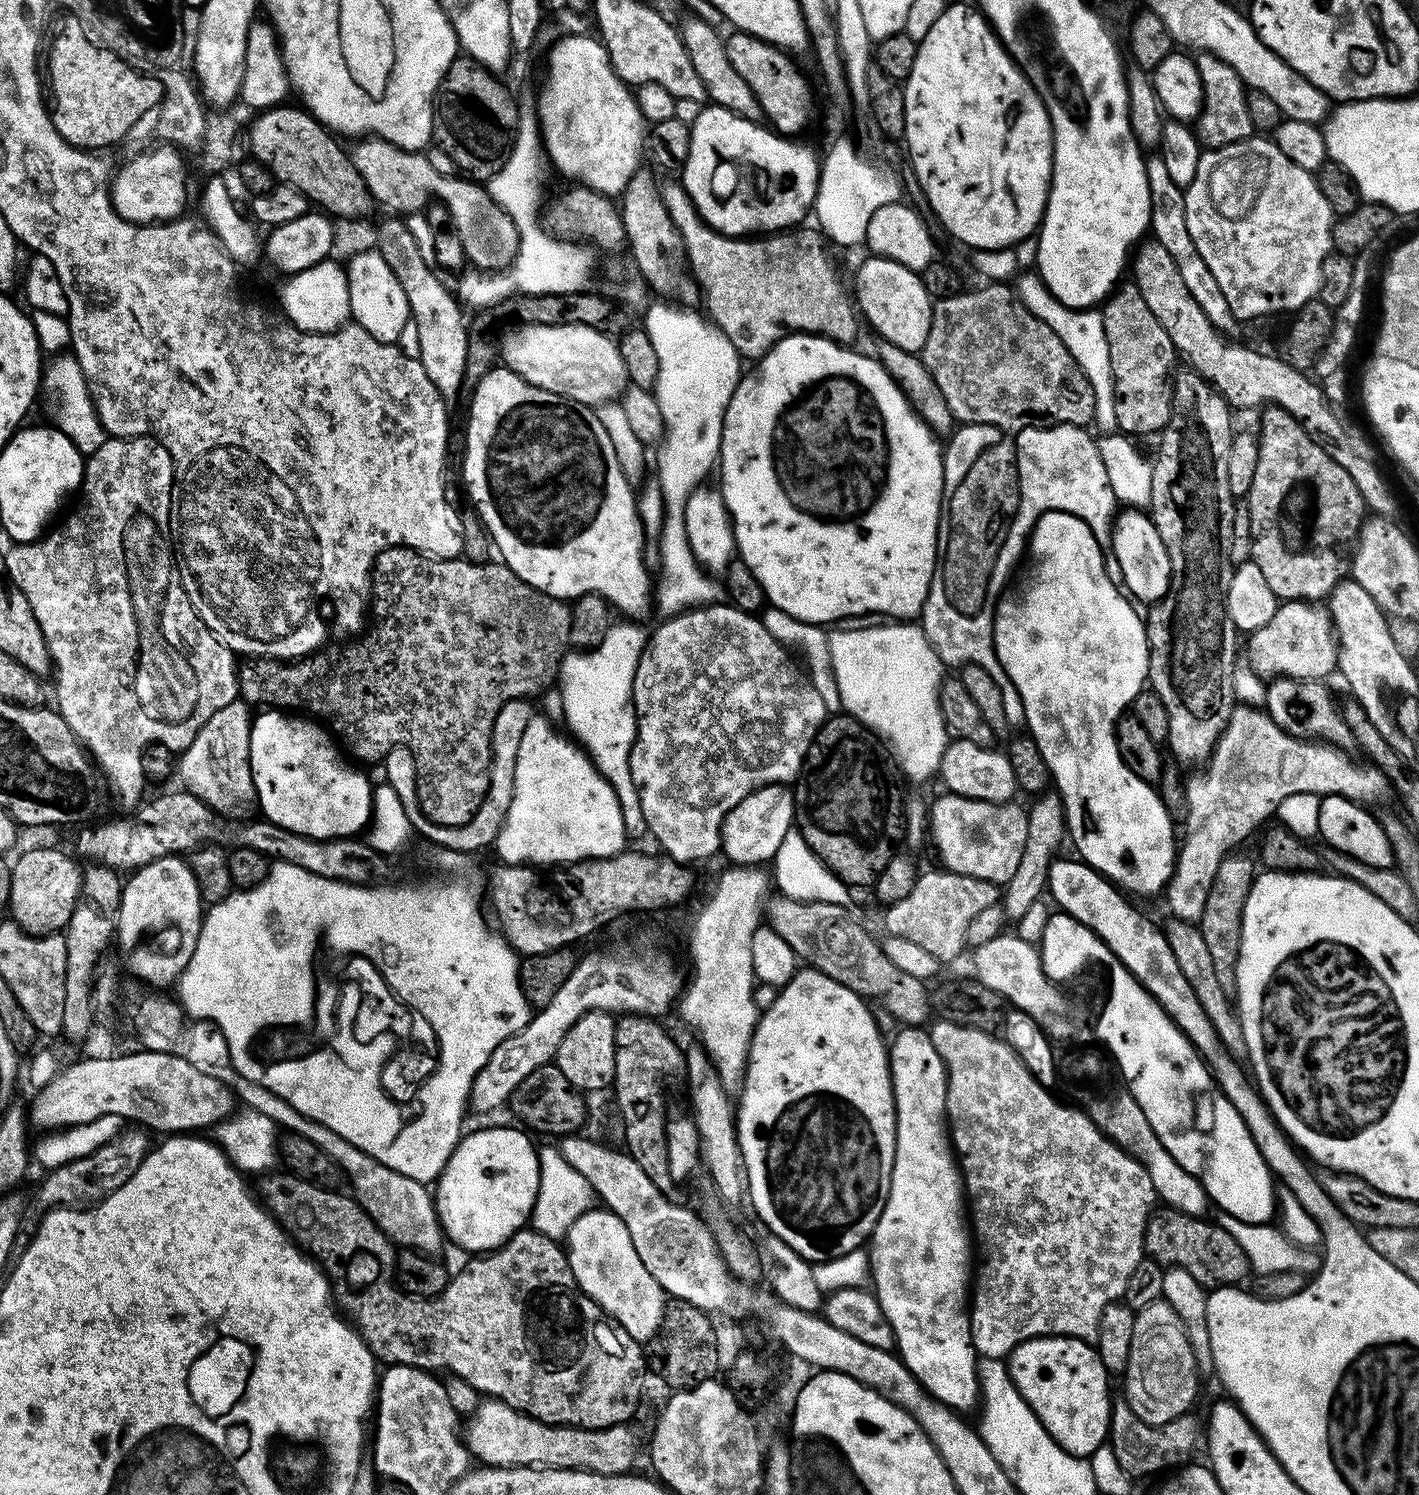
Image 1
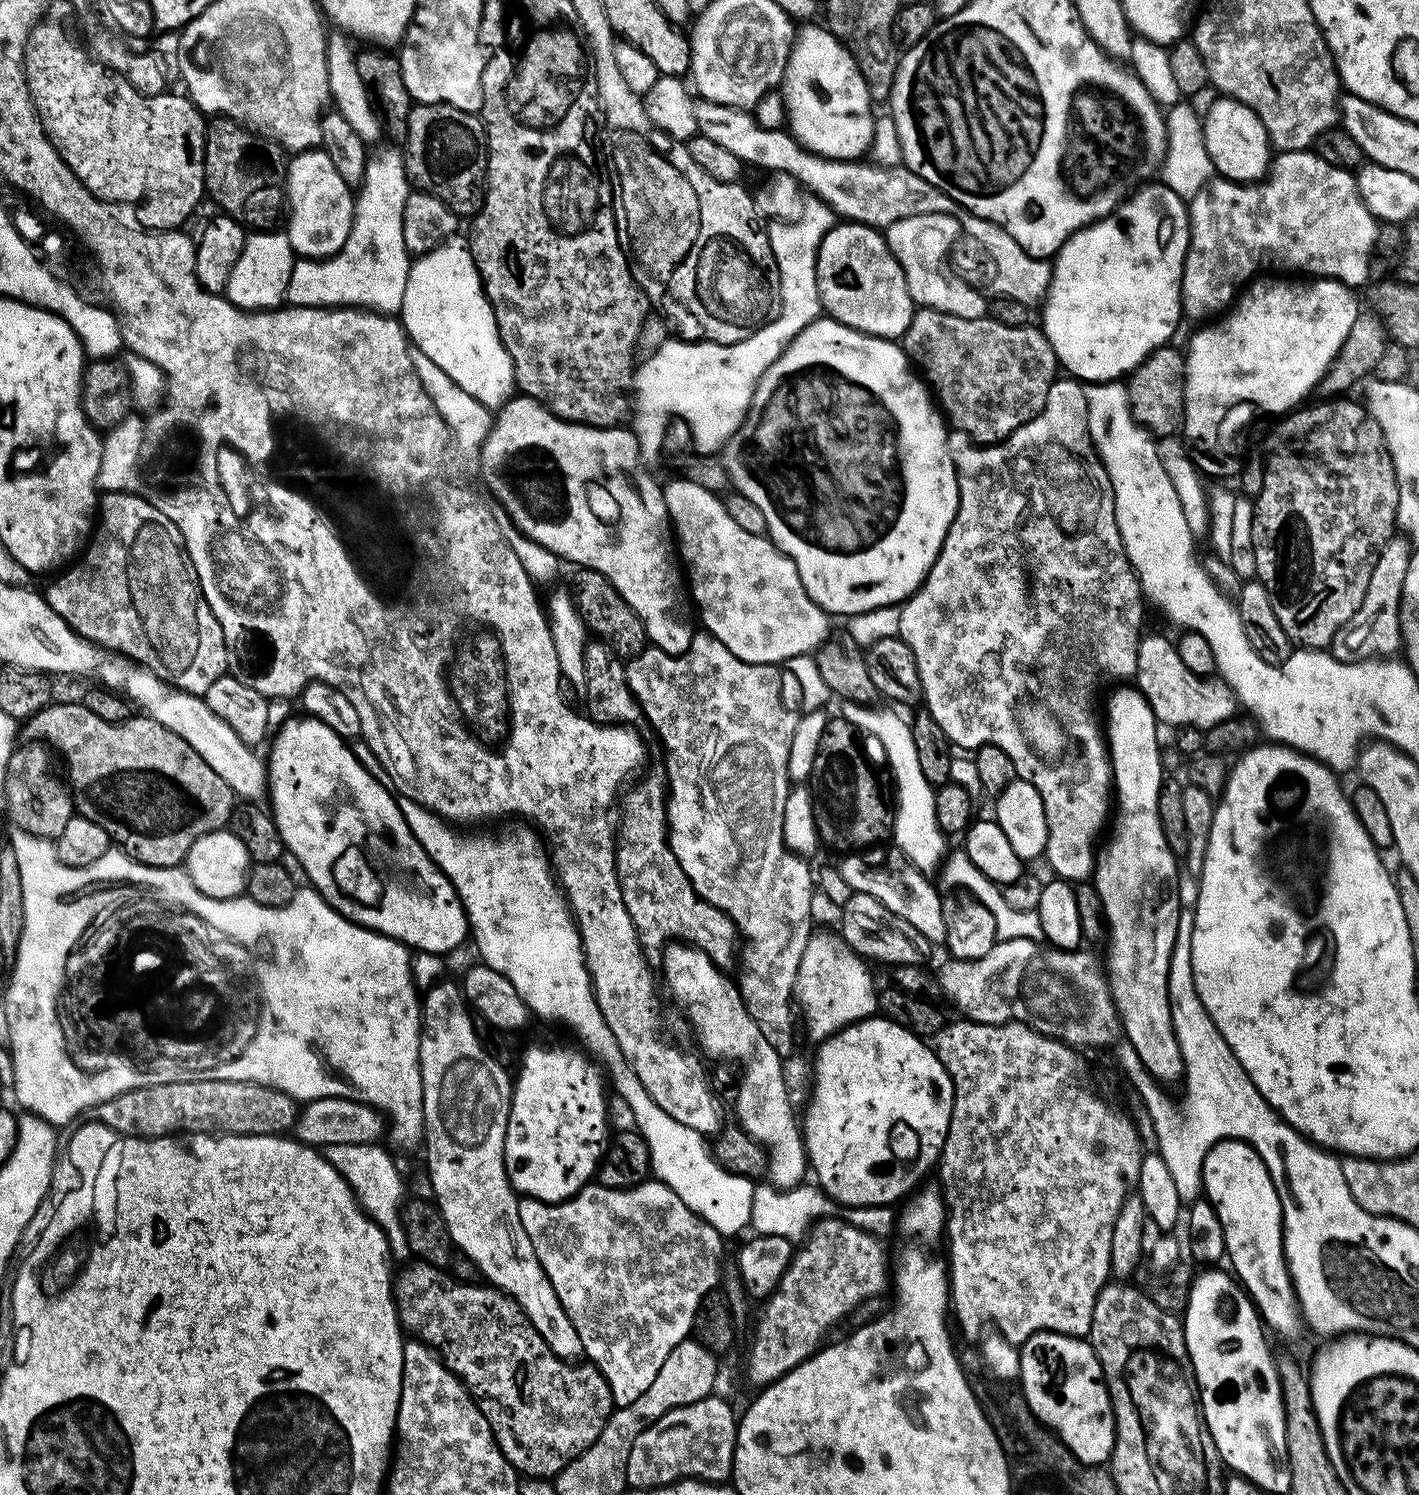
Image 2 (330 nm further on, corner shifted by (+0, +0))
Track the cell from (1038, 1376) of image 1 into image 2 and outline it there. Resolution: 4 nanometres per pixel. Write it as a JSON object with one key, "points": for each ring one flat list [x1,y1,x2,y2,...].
{"points":[[1035,1332,1019,1353,1018,1384,1032,1413,1084,1464,1107,1465,1116,1441,1116,1419,1091,1343,1063,1332]]}

